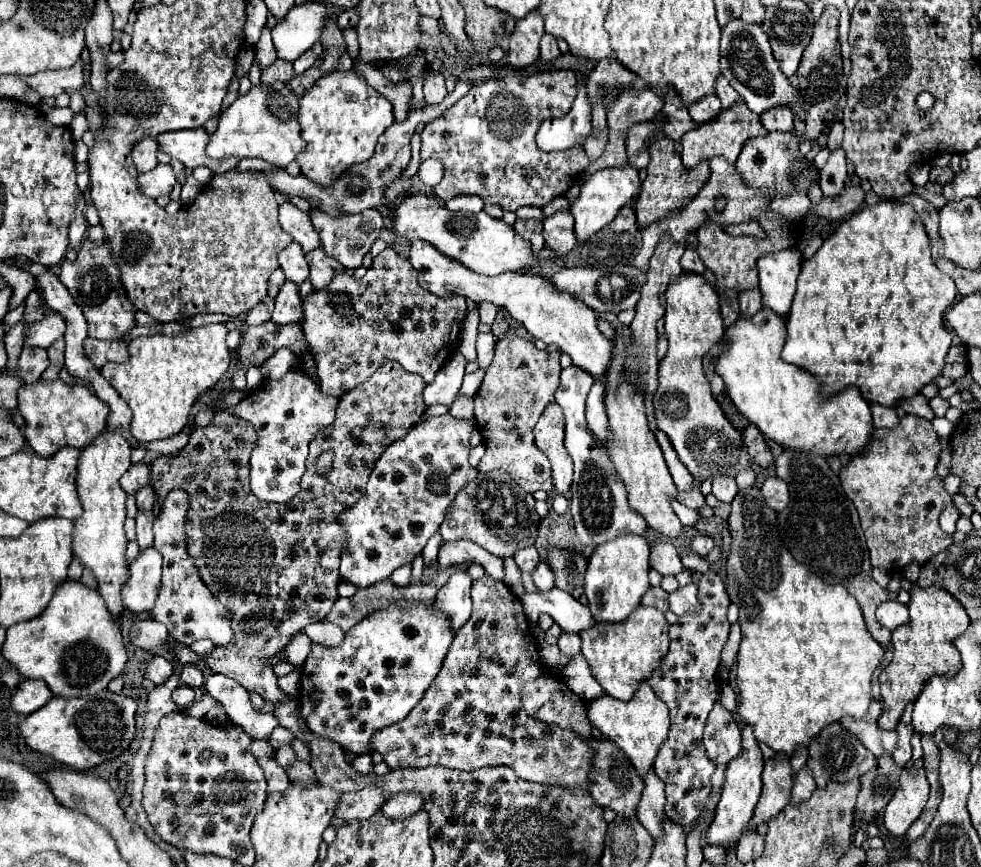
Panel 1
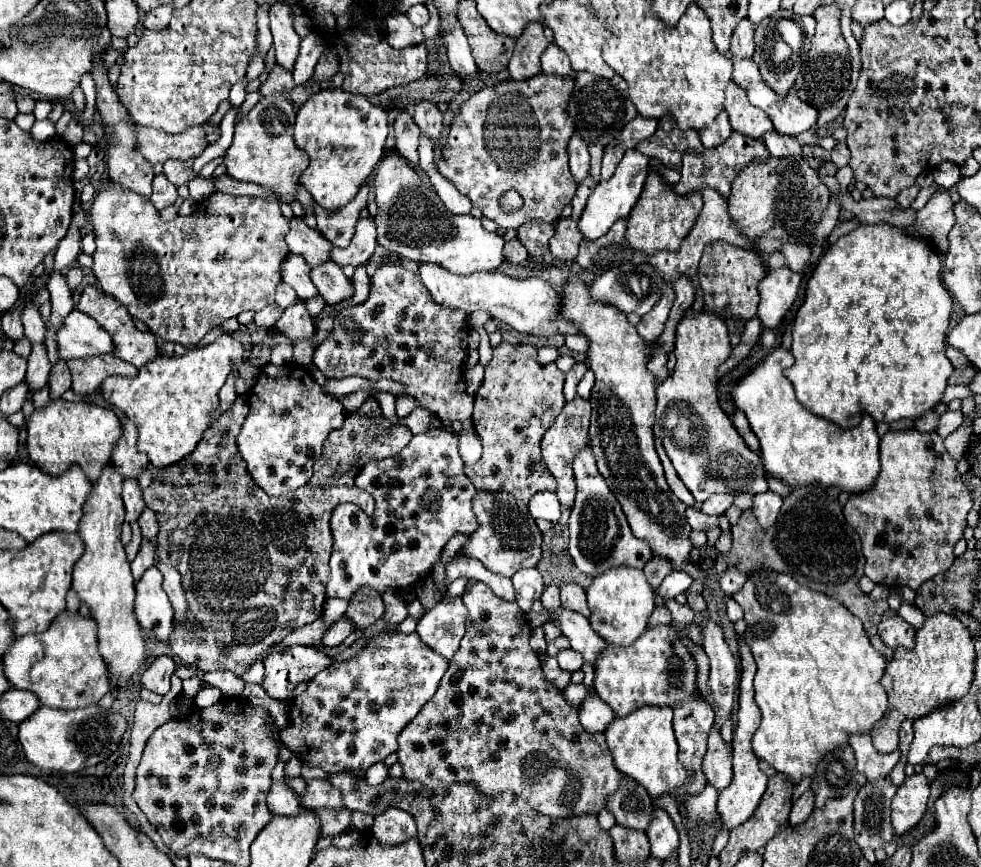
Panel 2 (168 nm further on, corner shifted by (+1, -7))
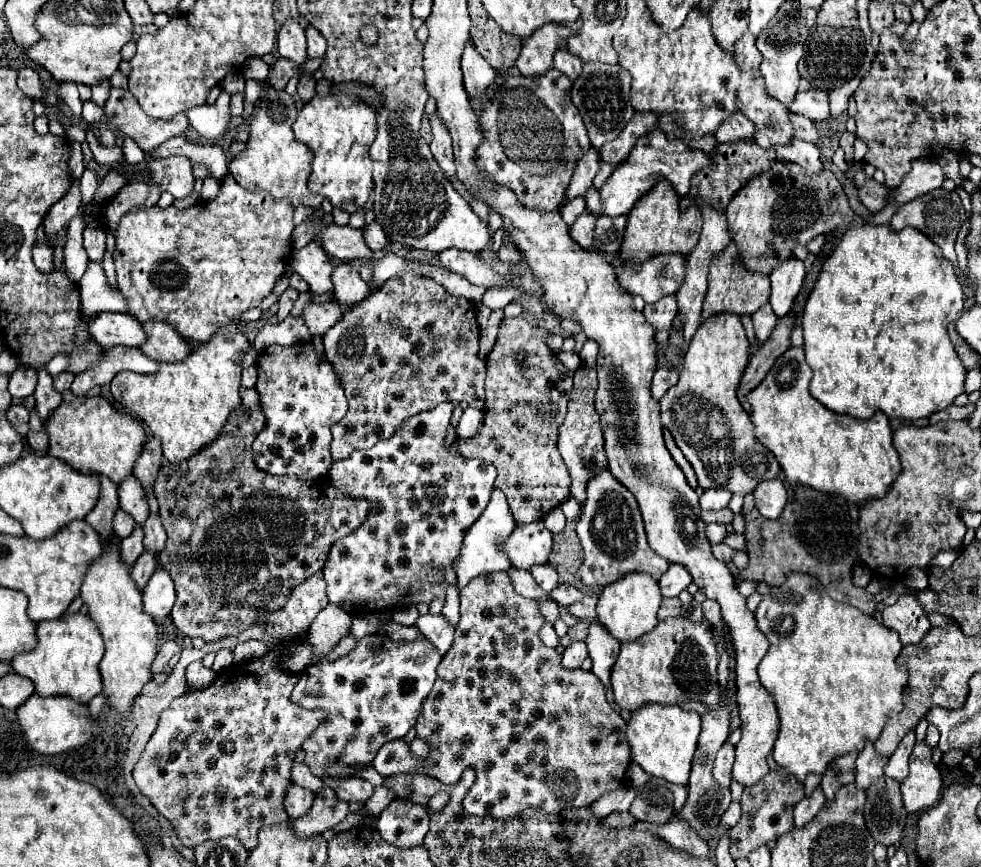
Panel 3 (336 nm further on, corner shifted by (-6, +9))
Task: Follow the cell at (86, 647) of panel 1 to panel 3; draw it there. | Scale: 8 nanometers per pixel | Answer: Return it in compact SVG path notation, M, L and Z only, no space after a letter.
M81 612L53 620L53 622L41 622L37 624L37 648L33 652L19 654L11 660L11 668L29 678L35 684L35 694L39 696L69 696L77 700L79 704L89 704L91 698L101 694L101 676L99 676L99 662L103 658L103 640L101 634L97 632L97 626L93 620Z

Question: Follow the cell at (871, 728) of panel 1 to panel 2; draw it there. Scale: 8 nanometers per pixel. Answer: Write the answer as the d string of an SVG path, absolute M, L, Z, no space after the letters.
M868 732L866 734L852 734L848 744L852 746L852 750L856 754L858 772L866 774L868 780L888 776L900 758L900 750L894 750L890 754L880 754L872 746L872 736Z

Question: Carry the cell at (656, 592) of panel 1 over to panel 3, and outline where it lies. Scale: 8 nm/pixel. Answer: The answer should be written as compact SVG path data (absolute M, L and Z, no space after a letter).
M665 598L659 608L659 620L675 618L681 614L681 600L679 598Z

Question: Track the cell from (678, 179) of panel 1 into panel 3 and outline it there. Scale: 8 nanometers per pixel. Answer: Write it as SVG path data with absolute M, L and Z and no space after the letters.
M659 180L643 198L635 202L635 208L629 212L619 256L623 262L629 260L629 264L641 264L641 260L647 260L649 256L669 254L669 252L687 256L699 240L701 224L703 222L701 222L699 206L693 204L689 210L681 214L677 192L669 182Z

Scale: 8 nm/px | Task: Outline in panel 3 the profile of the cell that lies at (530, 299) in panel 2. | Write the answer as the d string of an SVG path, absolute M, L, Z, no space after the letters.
M447 248L445 252L439 254L441 266L445 266L447 270L465 276L469 282L477 284L477 286L501 286L507 278L497 274L491 266L487 266L485 262L479 260L479 256L475 252L465 252L465 250L453 250Z

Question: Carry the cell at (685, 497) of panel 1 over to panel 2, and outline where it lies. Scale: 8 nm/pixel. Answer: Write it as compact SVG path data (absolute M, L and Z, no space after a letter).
M686 508L686 520L692 526L692 530L708 530L712 526L718 526L716 516L706 516L702 510L694 510L694 508Z

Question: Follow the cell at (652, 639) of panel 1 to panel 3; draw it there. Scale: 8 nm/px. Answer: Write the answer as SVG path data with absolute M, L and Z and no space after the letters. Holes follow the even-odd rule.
M689 618L661 620L655 630L635 642L623 642L621 654L611 672L611 688L615 704L635 712L645 704L677 704L699 716L719 708L717 682L717 644L711 624L691 622ZM705 704L707 708L701 708Z

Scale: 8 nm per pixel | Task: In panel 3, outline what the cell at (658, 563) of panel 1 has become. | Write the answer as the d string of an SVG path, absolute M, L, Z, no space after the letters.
M671 564L669 570L659 578L659 588L663 598L679 596L691 584L691 574L681 564Z

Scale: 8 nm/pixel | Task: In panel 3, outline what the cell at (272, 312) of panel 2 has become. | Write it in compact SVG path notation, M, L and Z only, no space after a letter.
M287 288L287 290L279 296L279 312L277 312L277 318L279 318L279 320L283 320L283 318L289 316L289 312L291 312L293 302L297 300L297 296L299 296L299 292L293 290L293 288Z

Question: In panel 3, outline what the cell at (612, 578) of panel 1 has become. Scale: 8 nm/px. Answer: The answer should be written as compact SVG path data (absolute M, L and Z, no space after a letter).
M627 574L603 588L597 604L597 620L619 642L633 642L657 626L657 610L661 606L659 584L649 574Z

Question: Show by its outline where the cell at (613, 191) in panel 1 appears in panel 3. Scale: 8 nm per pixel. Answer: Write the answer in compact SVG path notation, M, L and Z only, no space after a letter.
M653 128L651 132L647 132L645 136L641 136L633 148L633 152L629 154L629 158L617 166L613 170L613 174L609 176L609 180L605 182L605 186L599 190L601 198L603 198L603 212L605 216L619 216L619 214L627 214L633 204L653 188L655 180L665 178L675 192L683 198L689 194L691 188L691 178L697 170L705 168L711 164L711 156L701 152L701 150L693 150L689 148L683 140L669 140L661 128Z

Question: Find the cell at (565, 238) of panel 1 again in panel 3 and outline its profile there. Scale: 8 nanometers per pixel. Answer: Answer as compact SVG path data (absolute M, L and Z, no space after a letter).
M583 214L579 220L571 226L571 238L585 250L593 248L593 232L595 232L595 216L593 214Z

